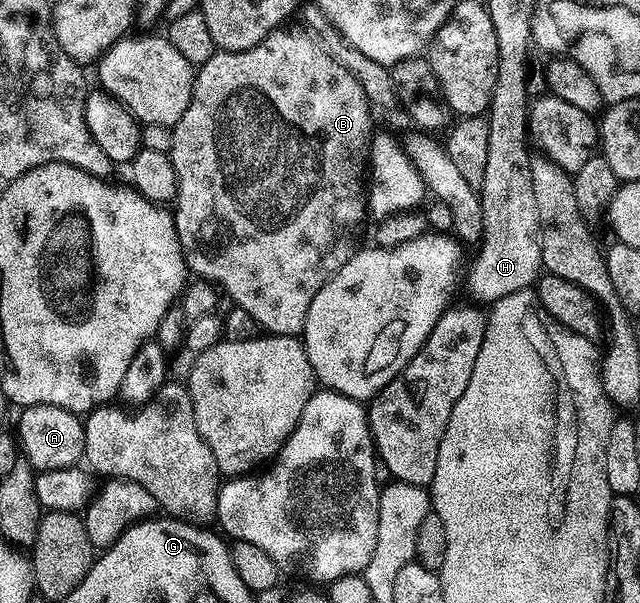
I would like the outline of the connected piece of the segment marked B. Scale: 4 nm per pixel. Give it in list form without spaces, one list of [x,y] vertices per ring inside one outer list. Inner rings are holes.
[[[286,29],[272,31],[264,41],[247,50],[218,50],[207,62],[197,67],[192,100],[188,108],[184,108],[182,119],[172,128],[174,135],[169,156],[172,168],[176,168],[178,181],[178,197],[172,206],[174,227],[182,245],[182,252],[186,255],[187,271],[195,279],[213,284],[223,295],[226,293],[233,305],[244,308],[244,312],[252,316],[255,324],[266,329],[263,331],[267,335],[298,336],[306,323],[308,308],[312,300],[316,300],[316,292],[324,288],[326,281],[337,270],[348,264],[359,245],[358,225],[368,218],[368,198],[364,193],[363,174],[368,166],[370,139],[375,127],[373,128],[374,122],[370,119],[370,101],[364,96],[364,88],[356,84],[356,76],[352,76],[352,72],[348,72],[344,64],[337,62],[317,38],[301,29]]]

